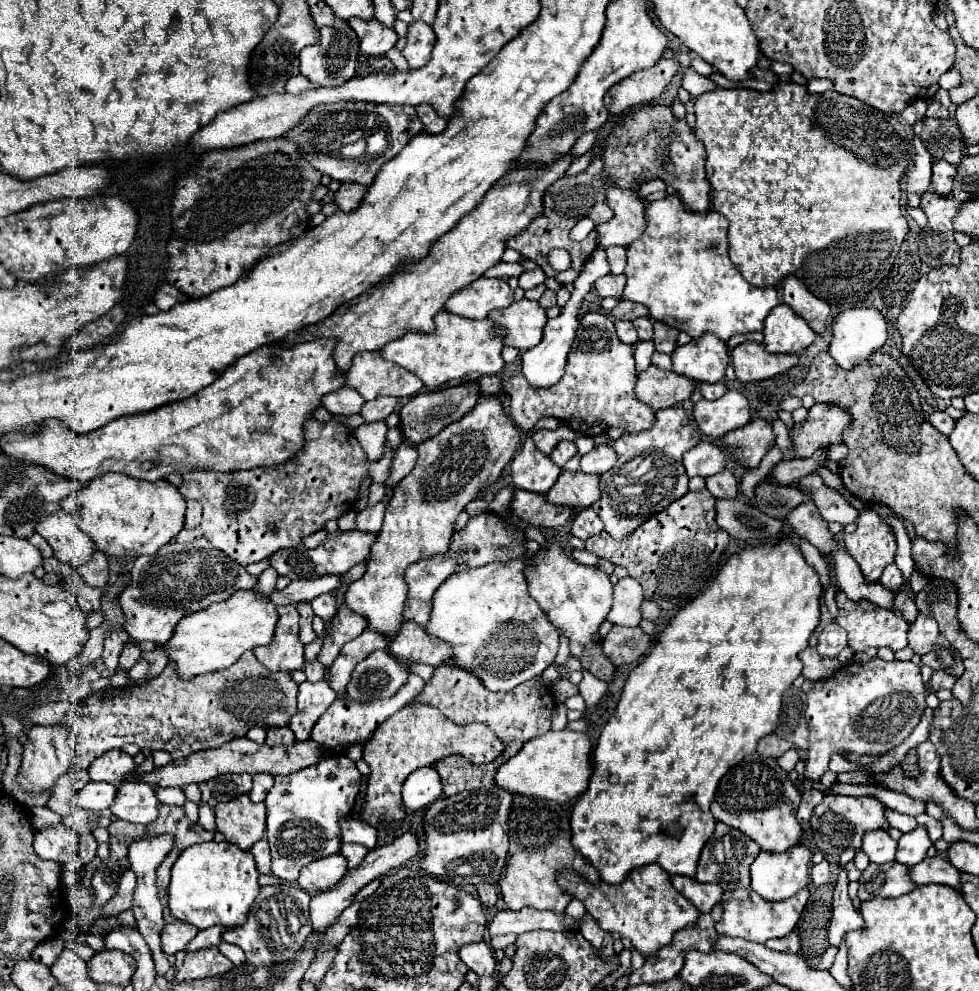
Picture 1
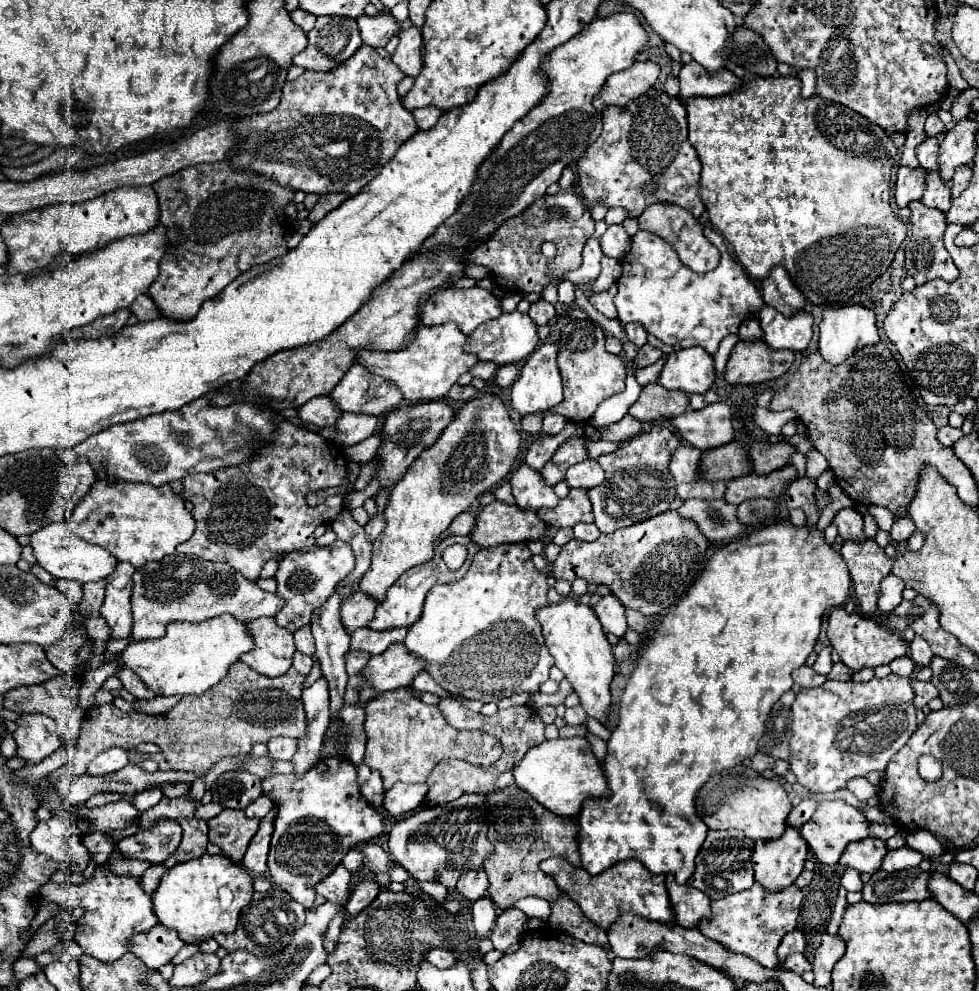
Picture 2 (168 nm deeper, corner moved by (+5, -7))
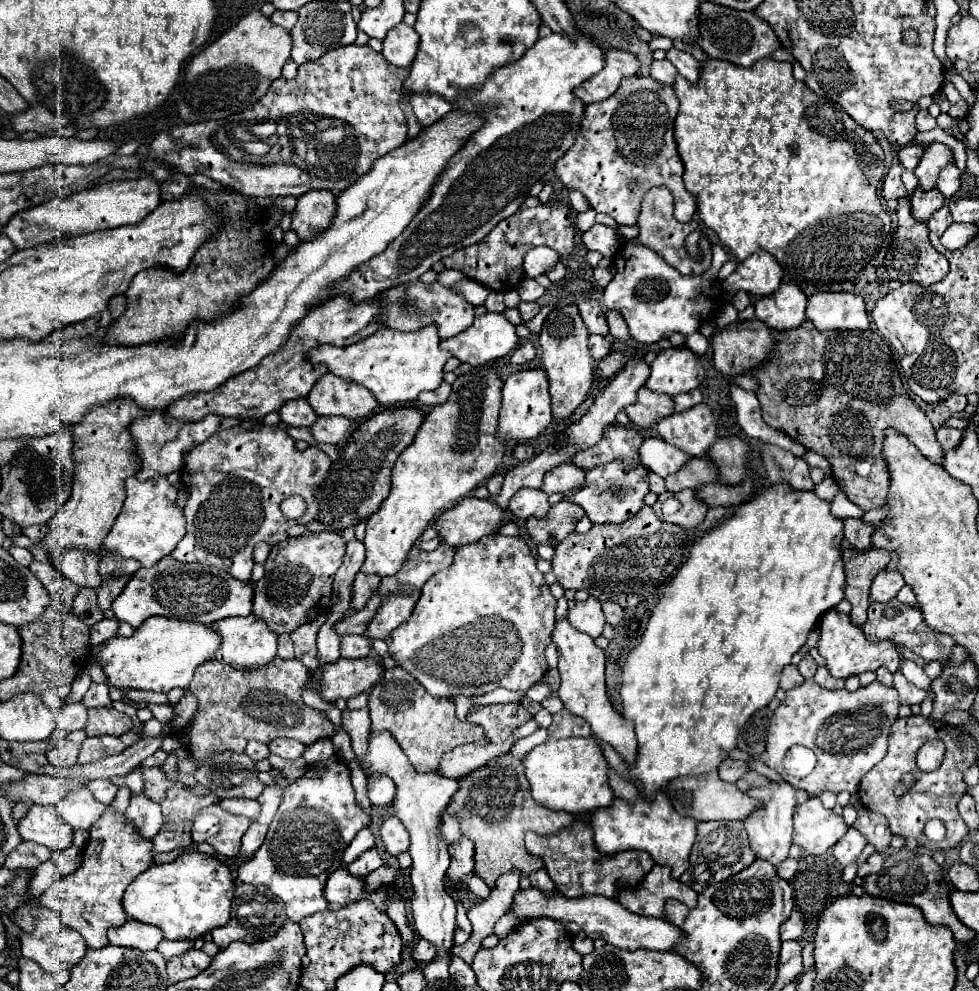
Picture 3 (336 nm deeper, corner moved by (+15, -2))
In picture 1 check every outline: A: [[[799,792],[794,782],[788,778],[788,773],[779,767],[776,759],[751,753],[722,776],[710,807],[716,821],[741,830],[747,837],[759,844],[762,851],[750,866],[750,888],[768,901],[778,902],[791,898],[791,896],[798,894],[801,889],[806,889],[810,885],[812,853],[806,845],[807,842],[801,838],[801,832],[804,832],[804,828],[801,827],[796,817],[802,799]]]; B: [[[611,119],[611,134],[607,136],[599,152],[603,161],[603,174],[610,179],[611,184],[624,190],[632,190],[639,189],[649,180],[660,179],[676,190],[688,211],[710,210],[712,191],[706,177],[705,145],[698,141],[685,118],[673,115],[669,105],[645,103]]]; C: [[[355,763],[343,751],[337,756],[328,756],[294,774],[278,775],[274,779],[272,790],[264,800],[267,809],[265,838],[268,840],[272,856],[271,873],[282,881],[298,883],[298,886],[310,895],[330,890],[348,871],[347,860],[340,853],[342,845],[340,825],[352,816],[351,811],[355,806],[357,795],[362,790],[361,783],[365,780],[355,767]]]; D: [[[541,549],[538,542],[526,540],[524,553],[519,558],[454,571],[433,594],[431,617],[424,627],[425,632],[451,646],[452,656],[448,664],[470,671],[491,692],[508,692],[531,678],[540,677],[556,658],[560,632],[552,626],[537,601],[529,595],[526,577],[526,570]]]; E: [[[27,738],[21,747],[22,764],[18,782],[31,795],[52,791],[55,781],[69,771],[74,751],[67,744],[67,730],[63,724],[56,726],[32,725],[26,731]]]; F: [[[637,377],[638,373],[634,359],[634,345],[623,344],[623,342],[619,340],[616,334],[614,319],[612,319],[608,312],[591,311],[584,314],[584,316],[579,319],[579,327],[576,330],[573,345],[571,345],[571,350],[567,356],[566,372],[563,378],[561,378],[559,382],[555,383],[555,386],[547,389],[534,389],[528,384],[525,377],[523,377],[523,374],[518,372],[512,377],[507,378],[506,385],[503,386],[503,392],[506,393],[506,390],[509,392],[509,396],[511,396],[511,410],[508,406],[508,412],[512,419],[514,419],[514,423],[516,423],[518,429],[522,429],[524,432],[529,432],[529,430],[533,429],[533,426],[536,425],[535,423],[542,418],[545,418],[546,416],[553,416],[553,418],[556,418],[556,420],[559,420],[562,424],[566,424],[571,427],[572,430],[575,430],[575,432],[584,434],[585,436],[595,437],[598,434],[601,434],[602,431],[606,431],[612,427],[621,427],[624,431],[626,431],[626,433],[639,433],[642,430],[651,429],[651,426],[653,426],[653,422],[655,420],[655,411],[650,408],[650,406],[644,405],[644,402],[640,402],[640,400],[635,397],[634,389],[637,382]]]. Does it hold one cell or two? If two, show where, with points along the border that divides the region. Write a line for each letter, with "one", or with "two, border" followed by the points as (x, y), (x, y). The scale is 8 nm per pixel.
A: two, border (803, 841), (781, 852), (762, 851)
B: one
C: two, border (339, 853), (333, 853), (311, 861), (299, 872), (296, 881)
D: one
E: one
F: one

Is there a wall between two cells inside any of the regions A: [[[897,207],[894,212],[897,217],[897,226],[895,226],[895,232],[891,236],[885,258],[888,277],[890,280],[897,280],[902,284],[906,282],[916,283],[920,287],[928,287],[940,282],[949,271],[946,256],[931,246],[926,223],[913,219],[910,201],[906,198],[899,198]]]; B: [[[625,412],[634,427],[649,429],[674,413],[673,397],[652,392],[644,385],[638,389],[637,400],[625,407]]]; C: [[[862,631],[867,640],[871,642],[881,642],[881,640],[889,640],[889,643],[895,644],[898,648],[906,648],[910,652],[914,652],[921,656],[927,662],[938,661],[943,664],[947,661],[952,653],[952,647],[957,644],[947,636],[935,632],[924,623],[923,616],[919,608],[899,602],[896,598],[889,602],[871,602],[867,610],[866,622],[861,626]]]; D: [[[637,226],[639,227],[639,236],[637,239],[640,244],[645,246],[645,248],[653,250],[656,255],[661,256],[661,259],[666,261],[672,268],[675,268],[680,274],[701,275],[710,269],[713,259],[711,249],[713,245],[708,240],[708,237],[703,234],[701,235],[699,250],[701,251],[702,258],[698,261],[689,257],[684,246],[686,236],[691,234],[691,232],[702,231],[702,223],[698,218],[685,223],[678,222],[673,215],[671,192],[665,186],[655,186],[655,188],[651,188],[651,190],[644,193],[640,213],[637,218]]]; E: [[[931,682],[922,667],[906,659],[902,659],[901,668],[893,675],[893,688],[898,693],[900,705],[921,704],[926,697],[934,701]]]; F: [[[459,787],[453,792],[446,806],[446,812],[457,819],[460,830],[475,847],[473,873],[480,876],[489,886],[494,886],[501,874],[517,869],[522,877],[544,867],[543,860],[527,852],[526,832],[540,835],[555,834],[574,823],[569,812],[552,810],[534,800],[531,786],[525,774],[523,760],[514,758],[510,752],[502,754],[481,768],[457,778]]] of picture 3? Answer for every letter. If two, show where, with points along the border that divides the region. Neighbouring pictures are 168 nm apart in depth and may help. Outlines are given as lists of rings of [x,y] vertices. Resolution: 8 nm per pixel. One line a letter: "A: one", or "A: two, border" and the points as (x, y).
A: one
B: one
C: one
D: one
E: two, border (898, 671), (910, 682), (920, 687), (927, 696)
F: one

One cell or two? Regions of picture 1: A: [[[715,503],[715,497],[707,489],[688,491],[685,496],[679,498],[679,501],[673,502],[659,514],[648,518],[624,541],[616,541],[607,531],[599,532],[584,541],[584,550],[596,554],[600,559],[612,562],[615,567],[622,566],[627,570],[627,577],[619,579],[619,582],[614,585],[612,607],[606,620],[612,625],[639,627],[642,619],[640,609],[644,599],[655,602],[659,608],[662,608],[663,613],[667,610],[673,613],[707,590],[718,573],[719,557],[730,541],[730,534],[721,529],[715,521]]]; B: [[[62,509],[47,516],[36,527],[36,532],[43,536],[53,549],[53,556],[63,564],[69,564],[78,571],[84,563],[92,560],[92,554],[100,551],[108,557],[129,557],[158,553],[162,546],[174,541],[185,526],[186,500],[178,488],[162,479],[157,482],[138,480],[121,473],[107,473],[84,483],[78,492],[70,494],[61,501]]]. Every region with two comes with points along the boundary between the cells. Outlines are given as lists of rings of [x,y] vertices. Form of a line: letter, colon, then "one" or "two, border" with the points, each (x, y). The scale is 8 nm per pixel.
A: two, border (628, 575), (640, 584), (644, 598)
B: two, border (62, 509), (64, 508), (71, 515), (78, 527), (92, 539), (98, 550)

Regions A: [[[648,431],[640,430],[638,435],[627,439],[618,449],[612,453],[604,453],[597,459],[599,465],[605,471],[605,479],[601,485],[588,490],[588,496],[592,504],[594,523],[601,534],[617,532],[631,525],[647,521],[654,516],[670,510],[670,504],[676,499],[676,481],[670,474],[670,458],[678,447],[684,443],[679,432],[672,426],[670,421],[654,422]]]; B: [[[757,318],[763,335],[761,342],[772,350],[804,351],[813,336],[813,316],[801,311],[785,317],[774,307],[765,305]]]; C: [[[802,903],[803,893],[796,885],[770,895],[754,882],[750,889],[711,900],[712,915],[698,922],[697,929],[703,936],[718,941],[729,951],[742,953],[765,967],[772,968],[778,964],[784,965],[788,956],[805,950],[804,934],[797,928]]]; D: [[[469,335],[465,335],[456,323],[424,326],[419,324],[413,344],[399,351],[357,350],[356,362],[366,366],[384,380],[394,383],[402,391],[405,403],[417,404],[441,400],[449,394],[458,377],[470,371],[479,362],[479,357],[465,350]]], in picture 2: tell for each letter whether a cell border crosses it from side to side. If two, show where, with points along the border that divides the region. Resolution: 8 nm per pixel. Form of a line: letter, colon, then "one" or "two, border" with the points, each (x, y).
A: one
B: one
C: two, border (796, 928), (790, 930), (781, 939), (775, 950), (779, 963)
D: one

